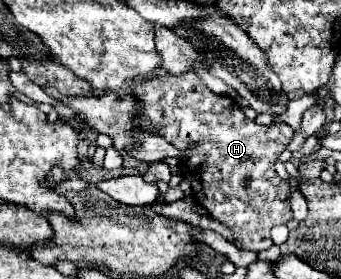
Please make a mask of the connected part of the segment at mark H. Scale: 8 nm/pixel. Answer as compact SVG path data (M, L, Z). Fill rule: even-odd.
M187 71L187 73L181 73L180 75L170 75L166 74L163 77L155 77L155 79L147 79L147 81L143 81L143 83L139 83L135 89L133 89L133 93L131 93L135 99L137 99L137 103L141 103L141 127L145 127L145 131L147 133L157 133L157 135L161 135L161 137L165 137L173 147L177 147L179 151L185 151L185 153L189 153L189 159L187 159L187 163L185 163L185 169L183 169L183 163L181 163L181 171L179 171L179 175L185 179L185 181L189 181L191 183L191 191L193 191L193 199L213 217L213 219L217 219L217 221L221 221L221 223L225 223L227 227L231 227L233 229L233 235L235 235L235 239L237 239L237 247L239 249L249 249L249 251L261 251L261 249L269 249L271 245L273 245L273 241L271 241L271 235L269 235L269 231L271 231L271 227L275 227L275 225L281 225L281 223L287 223L291 217L293 217L293 213L291 213L291 209L289 209L289 203L287 203L287 195L289 195L289 183L287 181L283 181L279 175L277 175L277 171L273 169L273 165L275 165L275 161L279 159L279 155L285 151L285 145L289 143L289 137L293 137L293 129L289 127L289 125L285 125L285 131L281 129L281 127L277 127L277 125L271 125L271 127L267 127L267 125L259 125L257 121L253 121L253 119L247 119L245 115L243 115L243 111L241 111L241 107L231 99L231 97L227 97L227 95L217 95L209 90L208 87L204 86L201 82L199 82L199 77L195 71ZM189 143L197 143L197 147L195 149L189 149Z

